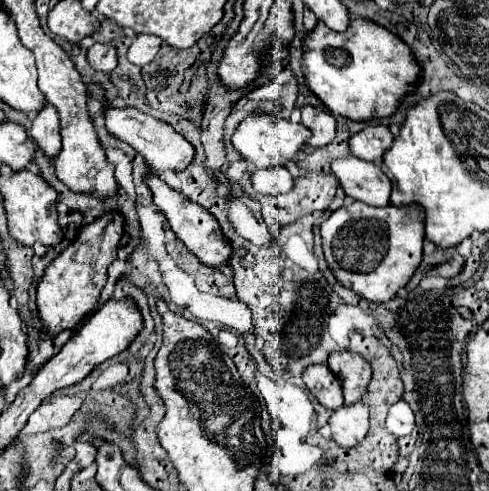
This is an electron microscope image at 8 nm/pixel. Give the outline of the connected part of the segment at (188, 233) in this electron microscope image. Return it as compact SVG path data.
M148 174L144 176L146 186L150 188L152 196L154 196L154 204L158 206L158 210L166 216L170 228L174 230L174 234L184 242L184 246L196 254L206 266L210 268L220 268L222 264L226 264L230 260L232 254L232 246L226 240L226 236L220 230L220 224L216 222L216 218L204 210L200 204L188 202L188 198L184 198L184 194L180 194L178 190L174 190L172 186L168 186L166 182L162 182L156 174Z

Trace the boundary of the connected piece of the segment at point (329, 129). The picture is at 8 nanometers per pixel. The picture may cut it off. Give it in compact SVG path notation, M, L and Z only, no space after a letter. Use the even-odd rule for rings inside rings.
M302 106L302 124L310 128L312 138L308 140L306 148L314 150L314 148L322 148L328 142L332 142L332 138L336 136L336 120L330 112L318 110L314 106Z

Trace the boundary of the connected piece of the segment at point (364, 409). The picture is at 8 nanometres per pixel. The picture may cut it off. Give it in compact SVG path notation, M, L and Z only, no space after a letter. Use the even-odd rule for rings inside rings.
M360 400L354 406L340 406L330 416L332 440L342 448L360 444L368 432L368 404Z

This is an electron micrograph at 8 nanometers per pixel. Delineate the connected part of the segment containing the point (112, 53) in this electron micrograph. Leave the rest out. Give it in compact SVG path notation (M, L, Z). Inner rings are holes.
M94 44L88 48L88 62L94 70L112 72L116 68L116 48L112 44Z

